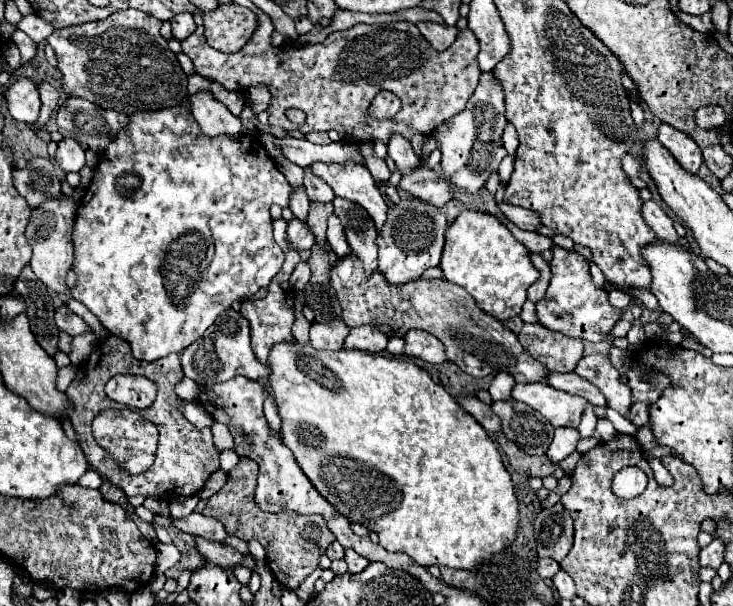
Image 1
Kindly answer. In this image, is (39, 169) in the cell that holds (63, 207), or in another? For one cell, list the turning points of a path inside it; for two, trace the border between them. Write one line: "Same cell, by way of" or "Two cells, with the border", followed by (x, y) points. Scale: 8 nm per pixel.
Two cells, with the border (32, 209), (39, 208), (41, 204), (44, 204), (47, 200), (50, 200), (51, 198), (60, 198), (62, 195), (64, 195)

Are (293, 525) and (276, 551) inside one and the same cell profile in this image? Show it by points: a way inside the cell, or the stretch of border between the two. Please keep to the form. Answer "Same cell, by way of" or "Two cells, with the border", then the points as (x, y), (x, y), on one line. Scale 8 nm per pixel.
Same cell, by way of (282, 548)

